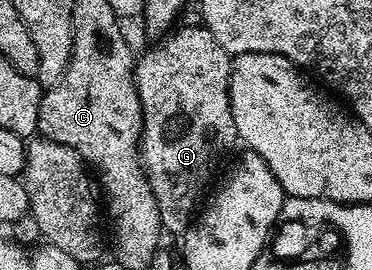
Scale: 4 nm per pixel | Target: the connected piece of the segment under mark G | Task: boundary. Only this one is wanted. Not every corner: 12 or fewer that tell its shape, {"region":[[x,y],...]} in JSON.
{"region":[[202,25],[138,56],[139,154],[179,237],[237,143],[232,56]]}

